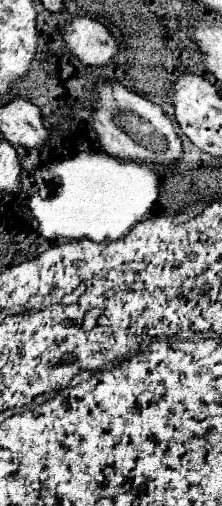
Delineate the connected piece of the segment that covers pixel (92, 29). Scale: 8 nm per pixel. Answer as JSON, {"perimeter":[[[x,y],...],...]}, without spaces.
{"perimeter":[[[75,18],[63,30],[69,50],[85,64],[109,66],[119,54],[119,40],[97,20]]]}

